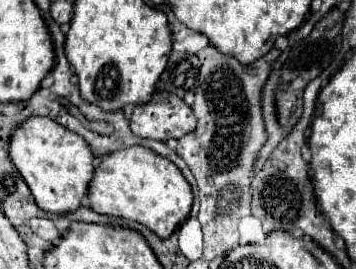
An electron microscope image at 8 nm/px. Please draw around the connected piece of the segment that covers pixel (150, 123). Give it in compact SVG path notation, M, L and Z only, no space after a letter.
M158 91L150 103L134 107L130 129L138 137L156 141L180 139L196 129L196 117L180 97Z

